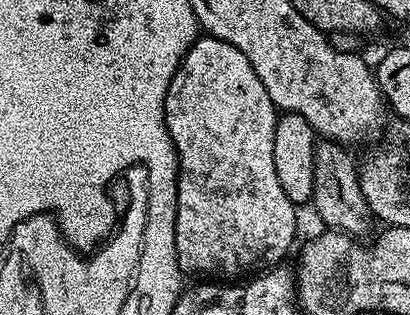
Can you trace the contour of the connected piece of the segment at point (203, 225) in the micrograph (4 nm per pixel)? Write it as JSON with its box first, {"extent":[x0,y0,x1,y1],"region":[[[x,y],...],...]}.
{"extent":[164,34,297,282],"region":[[[207,34],[201,35],[186,50],[170,86],[166,90],[164,99],[164,127],[170,134],[176,161],[176,221],[174,222],[174,242],[178,250],[178,266],[181,273],[188,272],[192,278],[207,278],[212,282],[236,282],[241,278],[251,277],[261,270],[271,269],[279,265],[280,260],[288,252],[292,239],[296,236],[297,205],[286,198],[286,190],[282,190],[282,182],[278,182],[278,170],[274,170],[274,130],[278,119],[278,109],[274,102],[270,102],[270,94],[266,94],[266,86],[254,74],[254,66],[246,59],[242,50],[234,50],[230,42],[222,42],[218,38]]]}

